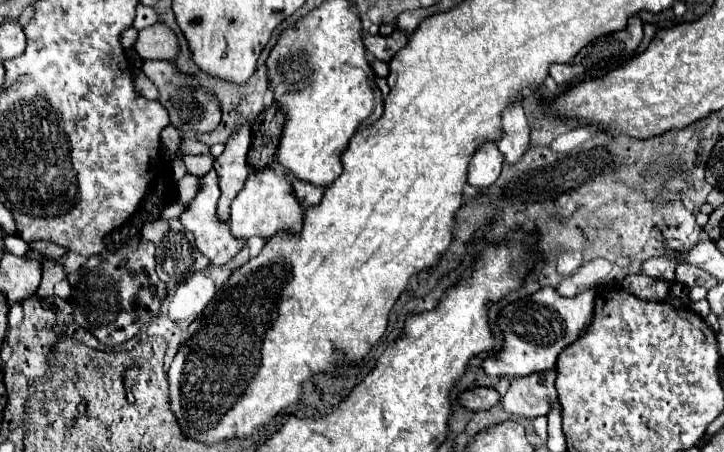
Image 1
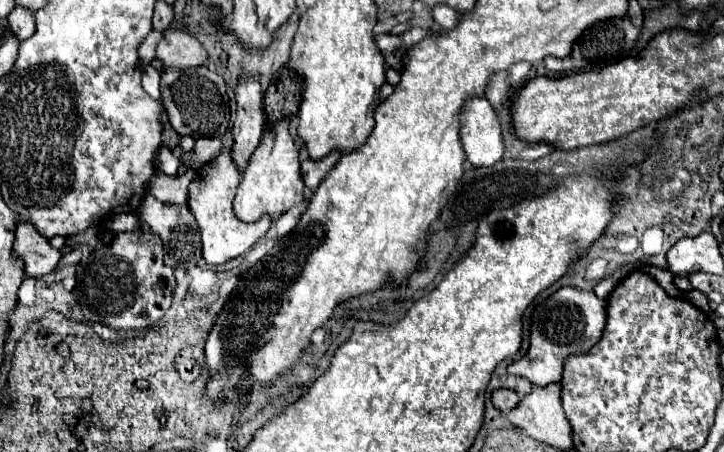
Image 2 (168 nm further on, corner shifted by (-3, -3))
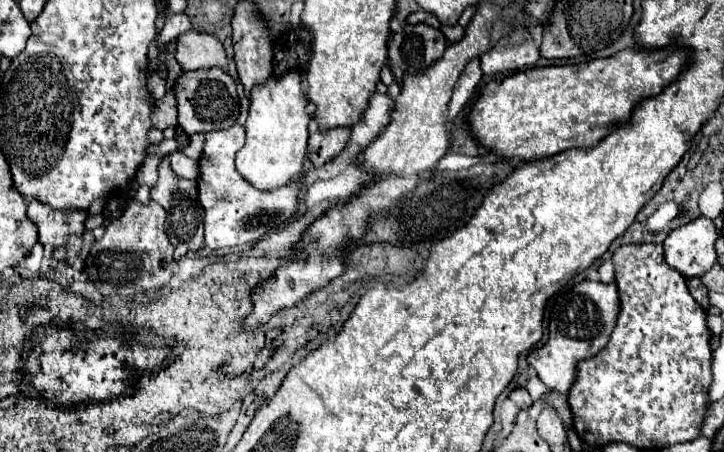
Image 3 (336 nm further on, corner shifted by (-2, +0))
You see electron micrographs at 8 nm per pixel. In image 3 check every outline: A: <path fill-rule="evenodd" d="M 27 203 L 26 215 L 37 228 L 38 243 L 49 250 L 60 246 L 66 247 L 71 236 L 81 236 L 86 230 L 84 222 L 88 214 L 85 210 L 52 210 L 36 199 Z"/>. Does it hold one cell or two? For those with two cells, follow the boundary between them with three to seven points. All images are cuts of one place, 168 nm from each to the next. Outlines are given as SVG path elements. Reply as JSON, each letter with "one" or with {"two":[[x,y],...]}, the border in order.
{"A":"one"}

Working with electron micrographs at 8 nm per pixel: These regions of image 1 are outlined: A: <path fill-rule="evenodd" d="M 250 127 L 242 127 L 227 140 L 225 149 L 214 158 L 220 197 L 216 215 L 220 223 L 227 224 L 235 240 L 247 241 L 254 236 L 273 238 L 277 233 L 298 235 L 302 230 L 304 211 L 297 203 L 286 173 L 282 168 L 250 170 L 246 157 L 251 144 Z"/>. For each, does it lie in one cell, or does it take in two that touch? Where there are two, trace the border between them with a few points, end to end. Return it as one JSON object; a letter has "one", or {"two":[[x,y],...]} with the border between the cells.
{"A":{"two":[[252,171],[246,177],[244,186],[230,203],[227,223]]}}

